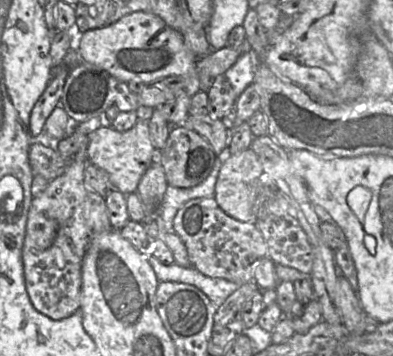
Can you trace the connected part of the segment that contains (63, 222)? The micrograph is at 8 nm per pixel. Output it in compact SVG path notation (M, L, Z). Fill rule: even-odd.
M75 129L79 149L71 163L59 178L51 181L37 198L33 198L28 215L23 246L23 265L26 289L33 307L48 318L59 321L71 317L82 309L82 263L88 246L98 234L113 229L106 200L85 184L90 137Z

